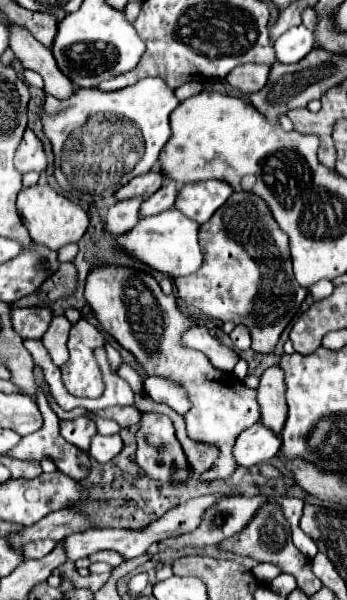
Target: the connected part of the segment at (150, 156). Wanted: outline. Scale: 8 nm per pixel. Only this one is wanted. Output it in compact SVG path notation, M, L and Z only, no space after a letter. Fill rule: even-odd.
M144 78L134 86L114 90L114 92L104 92L100 88L78 88L70 98L58 100L50 94L44 98L42 106L42 132L52 144L54 152L54 178L60 186L62 192L68 196L82 200L82 202L92 202L96 198L108 198L112 196L118 186L124 186L136 176L142 176L154 168L158 162L158 154L164 148L164 144L170 138L170 124L168 116L170 112L178 106L180 102L174 100L174 92L164 86L160 78ZM142 136L142 158L134 164L134 138L140 140Z

